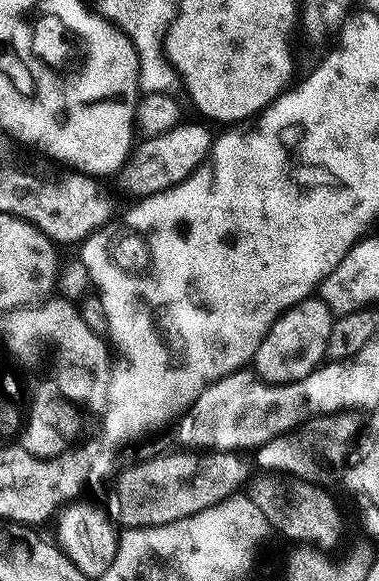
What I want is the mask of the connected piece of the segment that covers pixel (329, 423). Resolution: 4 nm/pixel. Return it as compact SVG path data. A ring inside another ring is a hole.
M351 411L322 413L320 417L311 417L298 429L277 435L264 445L260 445L254 450L253 457L263 466L271 467L272 472L301 477L304 481L318 482L319 469L327 469L330 465L343 467L348 464L353 453L353 446L361 433L355 417L356 414Z

